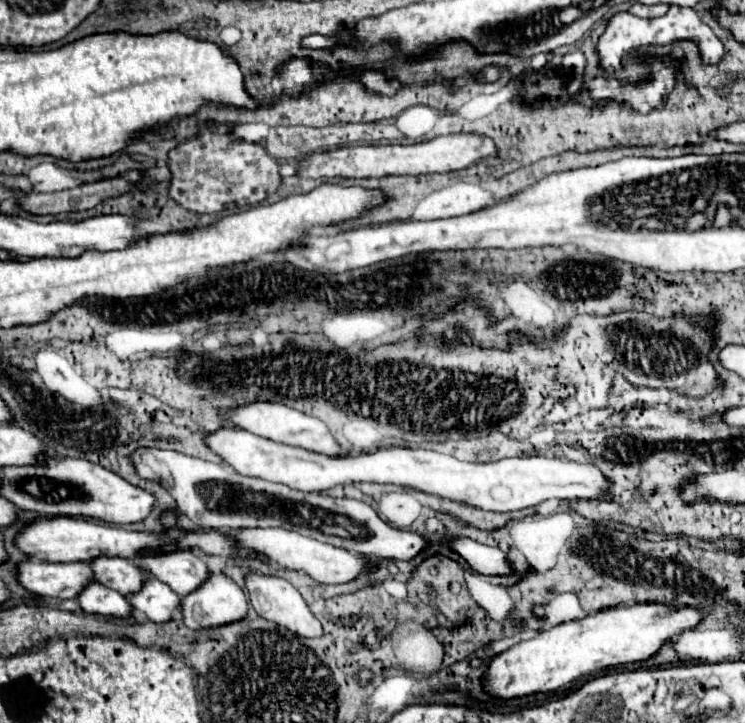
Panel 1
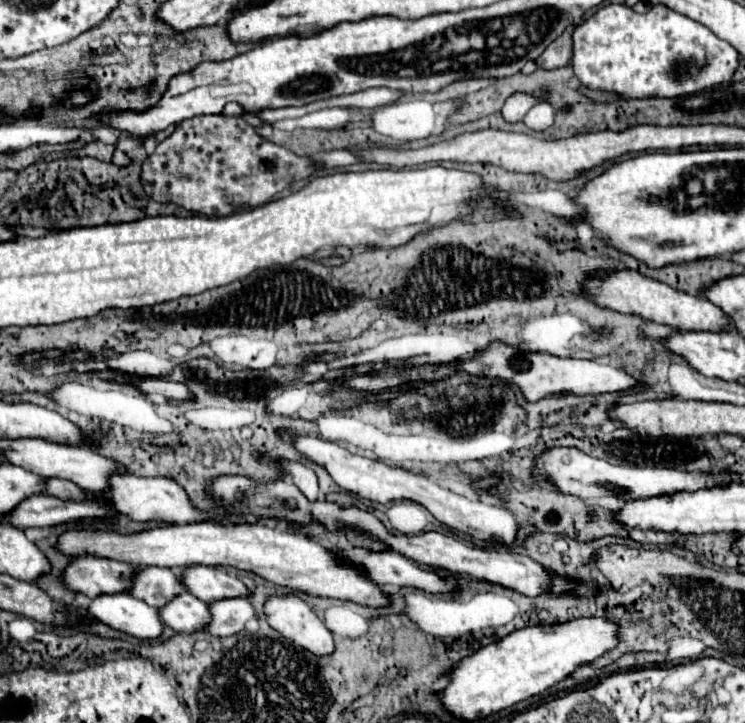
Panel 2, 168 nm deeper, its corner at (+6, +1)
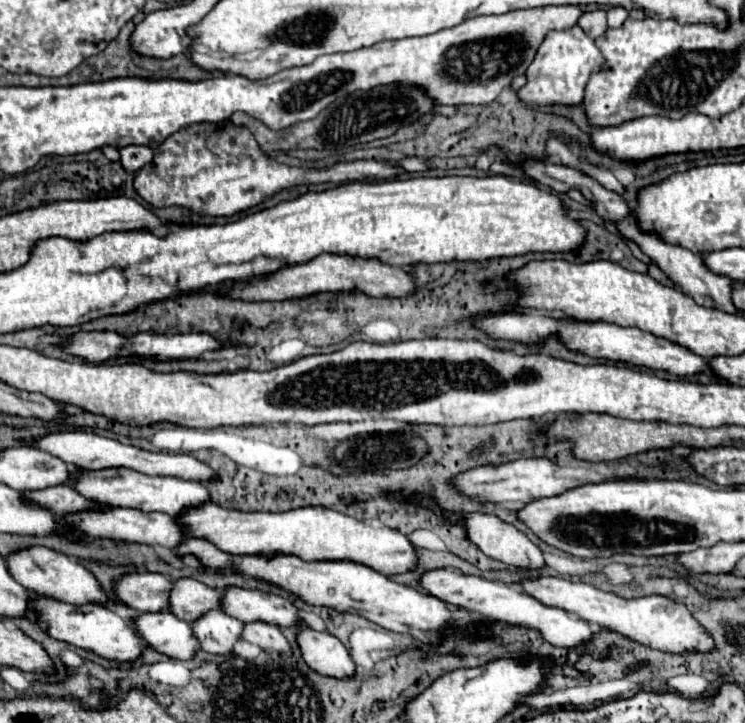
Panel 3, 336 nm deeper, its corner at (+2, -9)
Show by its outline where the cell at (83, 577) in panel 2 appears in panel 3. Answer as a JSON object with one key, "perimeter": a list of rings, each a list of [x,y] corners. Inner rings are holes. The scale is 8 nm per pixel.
{"perimeter":[[[135,572],[121,578],[115,586],[117,598],[137,612],[161,612],[169,608],[173,580],[163,574]]]}

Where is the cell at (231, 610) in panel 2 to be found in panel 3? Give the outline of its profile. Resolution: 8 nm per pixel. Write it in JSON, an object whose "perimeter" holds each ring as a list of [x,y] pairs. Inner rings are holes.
{"perimeter":[[[253,622],[253,624],[245,624],[243,630],[243,640],[257,644],[263,650],[273,650],[277,654],[293,654],[289,640],[283,636],[283,632],[277,626],[265,624],[265,622]]]}

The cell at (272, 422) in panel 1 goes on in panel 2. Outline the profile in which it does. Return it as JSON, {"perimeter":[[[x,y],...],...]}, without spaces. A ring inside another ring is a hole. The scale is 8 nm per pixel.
{"perimeter":[[[293,434],[291,440],[293,440],[293,446],[305,458],[309,458],[311,462],[323,466],[331,474],[331,478],[347,492],[353,492],[353,494],[357,494],[357,496],[361,496],[365,500],[377,502],[377,504],[387,504],[391,500],[407,498],[407,500],[413,500],[417,504],[425,506],[441,524],[445,524],[451,530],[465,532],[465,534],[469,534],[473,538],[479,538],[479,540],[491,540],[491,542],[501,544],[501,546],[513,544],[513,540],[515,540],[517,522],[511,516],[511,512],[507,508],[499,506],[499,504],[495,506],[495,504],[483,502],[479,498],[465,498],[465,496],[453,494],[451,490],[445,490],[445,488],[429,482],[423,476],[415,476],[415,474],[411,474],[407,470],[387,466],[387,464],[383,464],[379,460],[355,456],[349,450],[341,448],[339,444],[323,440],[319,436],[315,436],[315,434],[307,434],[307,436],[295,436]]]}

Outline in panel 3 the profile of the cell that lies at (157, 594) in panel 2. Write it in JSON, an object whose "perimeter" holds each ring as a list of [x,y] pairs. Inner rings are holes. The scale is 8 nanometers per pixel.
{"perimeter":[[[181,578],[175,582],[171,592],[171,612],[177,614],[181,620],[195,622],[205,616],[209,610],[217,610],[223,604],[223,594],[213,592],[209,586],[193,580]],[[211,596],[219,596],[219,604],[211,606]]]}

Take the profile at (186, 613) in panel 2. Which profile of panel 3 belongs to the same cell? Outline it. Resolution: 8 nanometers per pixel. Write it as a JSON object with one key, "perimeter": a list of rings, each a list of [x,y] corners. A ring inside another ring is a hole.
{"perimeter":[[[211,610],[193,624],[201,648],[219,656],[233,656],[233,646],[241,638],[243,622],[227,616],[223,610]]]}

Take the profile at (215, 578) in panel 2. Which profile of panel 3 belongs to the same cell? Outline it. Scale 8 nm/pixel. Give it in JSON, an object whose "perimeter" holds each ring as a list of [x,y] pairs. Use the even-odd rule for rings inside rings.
{"perimeter":[[[229,588],[223,596],[223,612],[245,624],[267,622],[287,628],[301,622],[299,610],[291,600],[259,590]]]}

